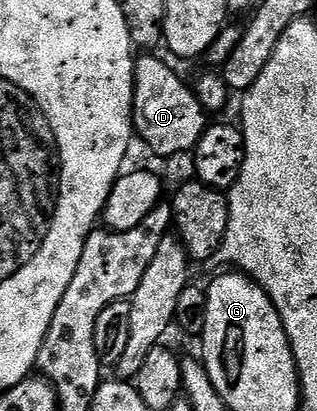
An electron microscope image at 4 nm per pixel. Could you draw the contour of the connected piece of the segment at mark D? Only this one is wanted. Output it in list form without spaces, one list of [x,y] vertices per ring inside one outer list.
[[[140,57],[135,63],[135,112],[133,115],[133,130],[136,135],[143,137],[143,142],[155,154],[163,158],[171,158],[174,154],[194,151],[199,143],[199,137],[209,125],[208,111],[197,100],[194,89],[183,83],[183,78],[167,62],[159,58]]]

